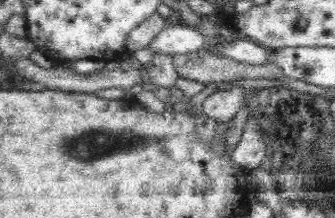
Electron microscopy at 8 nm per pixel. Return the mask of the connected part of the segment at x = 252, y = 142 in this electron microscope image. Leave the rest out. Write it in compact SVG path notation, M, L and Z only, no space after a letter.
M248 115L241 139L233 149L231 159L242 169L253 172L260 168L265 158L266 143L263 139L263 131L255 123L253 115Z

